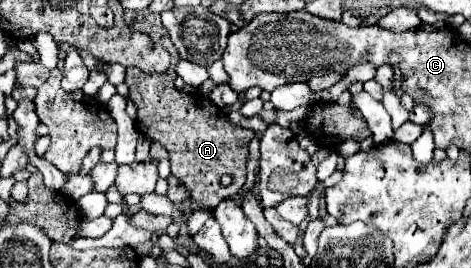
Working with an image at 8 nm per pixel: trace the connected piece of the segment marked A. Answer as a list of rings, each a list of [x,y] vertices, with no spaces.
[[[171,62],[170,71],[164,75],[126,69],[126,85],[130,89],[128,97],[138,111],[138,131],[148,139],[164,145],[164,149],[170,153],[172,175],[182,179],[182,185],[190,193],[192,201],[196,201],[202,209],[212,211],[224,197],[234,195],[234,191],[246,183],[248,141],[254,137],[254,133],[230,123],[222,109],[218,109],[204,95],[198,97],[176,89],[172,83],[172,73],[176,73],[175,65]]]

